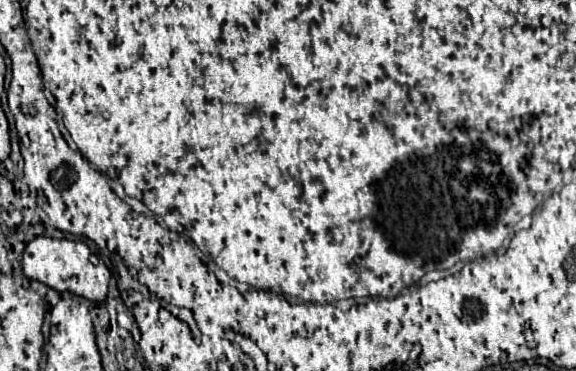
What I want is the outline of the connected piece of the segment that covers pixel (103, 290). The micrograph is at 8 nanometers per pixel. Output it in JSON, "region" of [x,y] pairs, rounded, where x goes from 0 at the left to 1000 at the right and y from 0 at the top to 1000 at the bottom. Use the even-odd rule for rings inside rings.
{"region":[[[63,639],[59,650],[49,655],[42,693],[38,693],[38,730],[49,752],[63,752],[97,784],[122,784],[128,795],[139,795],[156,811],[177,811],[184,806],[188,790],[188,757],[191,757],[191,730],[181,714],[181,704],[167,698],[167,709],[156,704],[156,671],[142,650],[118,650],[118,644],[87,644],[87,639]]]}

